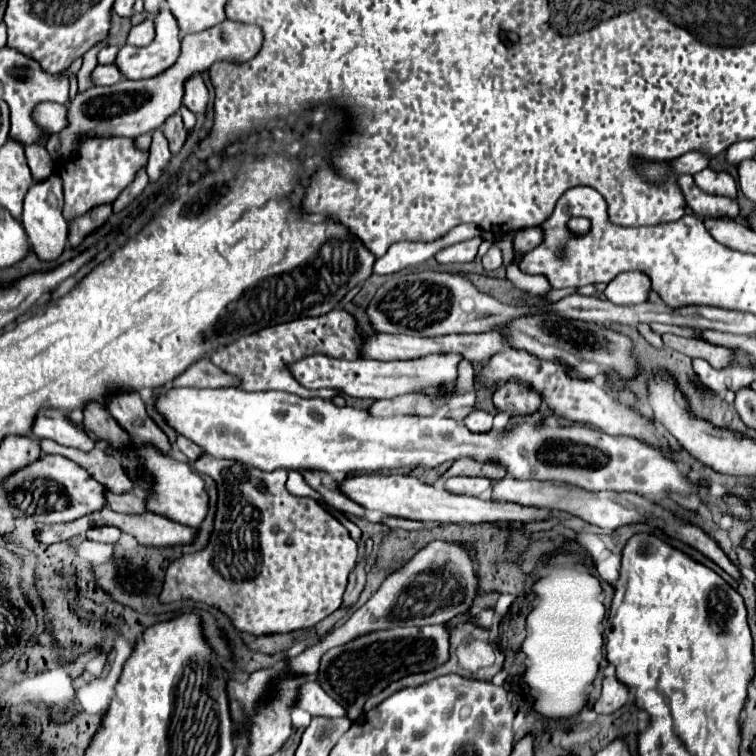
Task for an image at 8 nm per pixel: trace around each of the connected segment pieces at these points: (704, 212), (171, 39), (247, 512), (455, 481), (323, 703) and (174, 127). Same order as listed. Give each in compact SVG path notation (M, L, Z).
M690 175L680 177L678 187L682 189L686 205L694 211L694 215L698 215L698 217L732 217L732 219L738 217L740 207L736 201L700 191Z
M162 7L154 17L154 23L156 23L156 39L148 47L138 49L132 45L124 45L118 51L114 65L118 67L124 79L140 81L156 77L168 67L172 67L174 61L178 59L180 31L170 9Z
M202 453L196 461L194 461L194 469L198 473L210 475L212 479L216 479L218 483L218 511L216 511L216 523L214 523L214 533L212 539L208 543L208 547L200 553L194 555L184 555L180 559L176 559L164 577L164 589L160 593L162 603L170 603L170 601L178 601L184 597L192 597L198 601L204 601L208 605L216 605L220 611L224 611L232 623L236 625L236 629L244 631L244 633L254 633L254 635L264 635L264 633L286 633L286 631L294 631L294 629L304 629L304 627L312 627L318 621L322 621L326 615L330 615L332 611L336 611L342 605L342 595L346 589L346 579L348 573L354 569L356 565L356 541L350 537L348 529L334 519L326 509L322 509L312 497L296 497L292 493L288 493L286 489L286 471L274 471L274 473L264 473L264 471L254 471L246 465L240 465L236 461L226 461L226 459L216 459L208 453Z
M452 477L444 481L444 489L456 495L482 495L490 487L488 479L478 479L478 477Z
M316 681L304 683L300 687L298 707L320 717L348 717L348 711L340 703L336 703Z
M180 113L170 115L170 117L164 121L162 131L164 131L164 135L166 135L168 143L170 143L170 151L172 151L172 153L178 153L180 147L182 147L182 143L184 143L184 139L186 139L186 129L184 129L184 125L182 125Z

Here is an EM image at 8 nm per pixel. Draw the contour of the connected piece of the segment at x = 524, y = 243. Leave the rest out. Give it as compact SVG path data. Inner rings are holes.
M542 227L522 229L522 231L514 237L514 249L516 249L516 253L520 253L520 251L528 253L530 249L538 247L542 241L544 241L544 231L542 231Z

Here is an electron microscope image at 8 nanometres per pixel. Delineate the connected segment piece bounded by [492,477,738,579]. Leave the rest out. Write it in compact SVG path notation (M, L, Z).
M504 477L504 479L498 479L498 481L492 481L492 499L494 501L520 503L520 505L528 505L528 507L564 511L564 513L570 513L574 517L580 517L580 519L584 519L592 525L604 527L604 529L616 529L616 527L622 527L622 525L628 525L628 523L648 521L652 525L662 527L668 535L678 537L684 543L700 549L706 557L710 557L714 563L718 563L726 573L730 573L732 577L738 579L738 569L734 567L734 563L726 557L726 553L718 547L718 543L714 539L710 539L700 527L690 525L690 523L674 517L670 511L666 511L664 507L652 503L650 499L646 499L642 495L618 493L618 491L584 491L580 487L572 487L572 485L560 483L560 481L520 481L520 479Z

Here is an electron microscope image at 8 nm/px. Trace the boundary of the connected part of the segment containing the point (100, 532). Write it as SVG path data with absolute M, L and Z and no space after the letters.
M98 527L98 529L86 531L86 537L98 543L116 543L120 537L120 531L116 527Z

